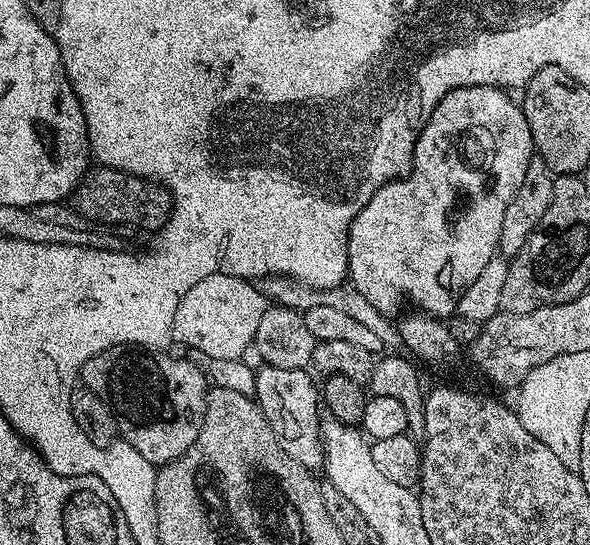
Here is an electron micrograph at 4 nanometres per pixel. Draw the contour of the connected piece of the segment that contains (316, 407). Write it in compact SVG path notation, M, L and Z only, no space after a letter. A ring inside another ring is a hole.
M263 366L256 371L256 394L266 421L270 421L270 429L278 437L278 445L294 457L307 471L316 473L324 465L324 441L322 438L322 395L318 383L308 376L307 370L278 369Z

